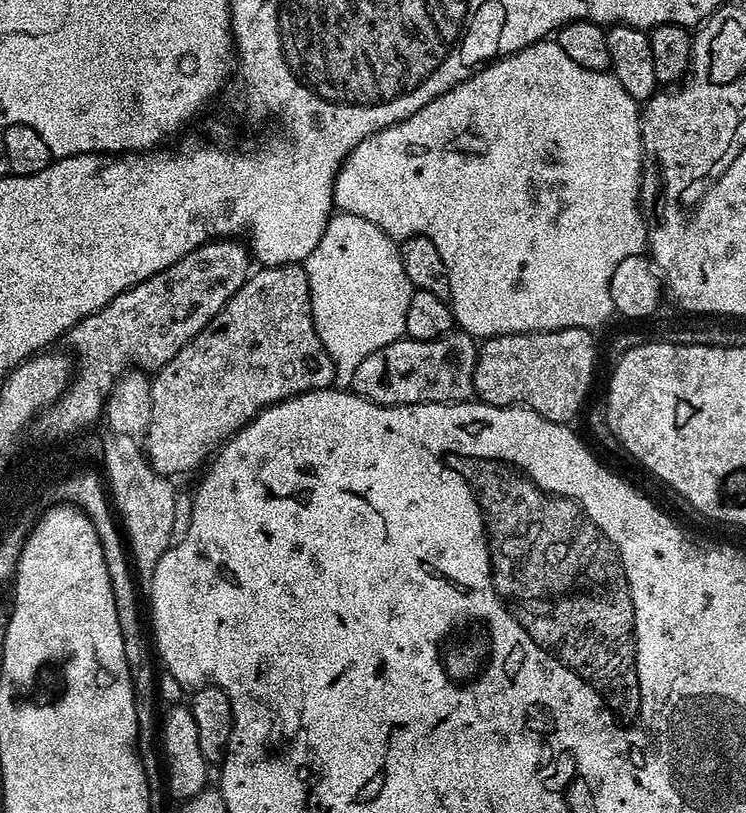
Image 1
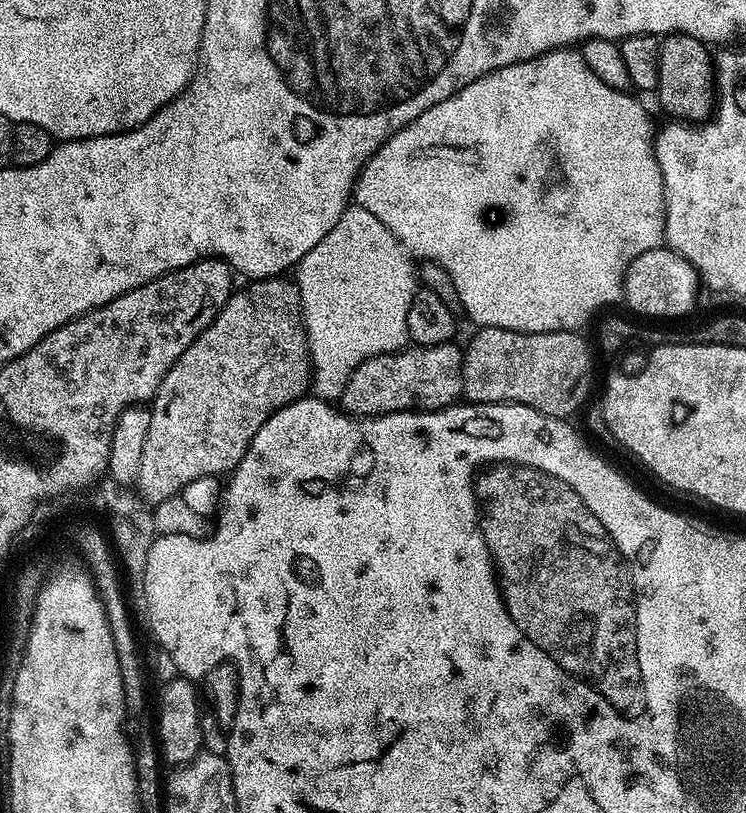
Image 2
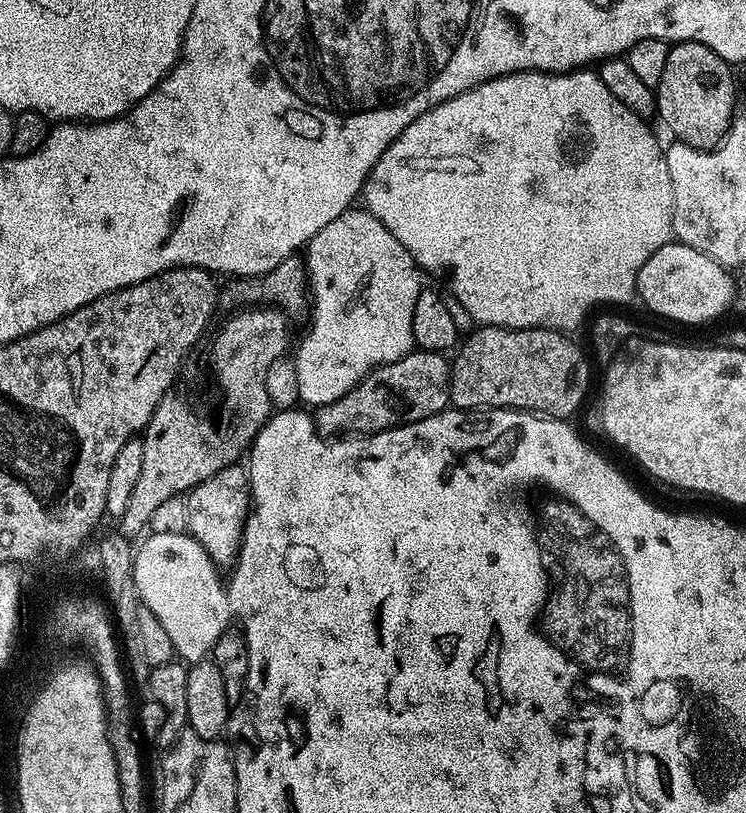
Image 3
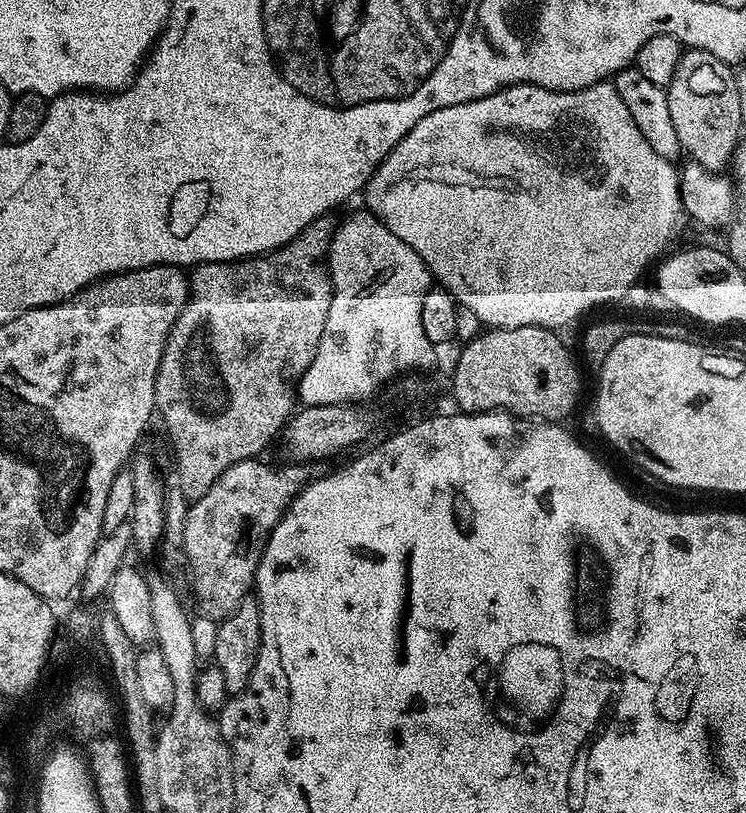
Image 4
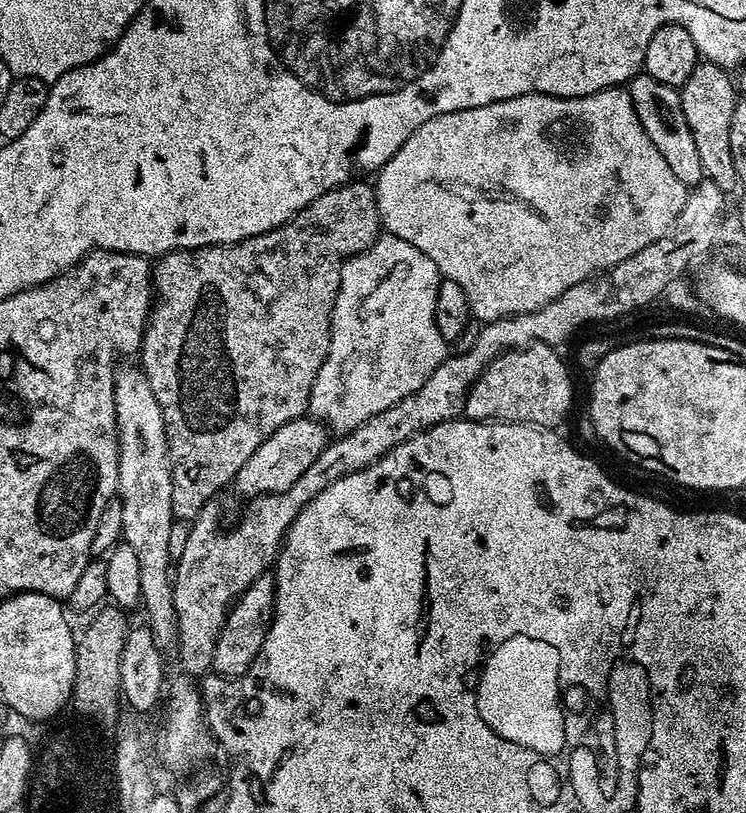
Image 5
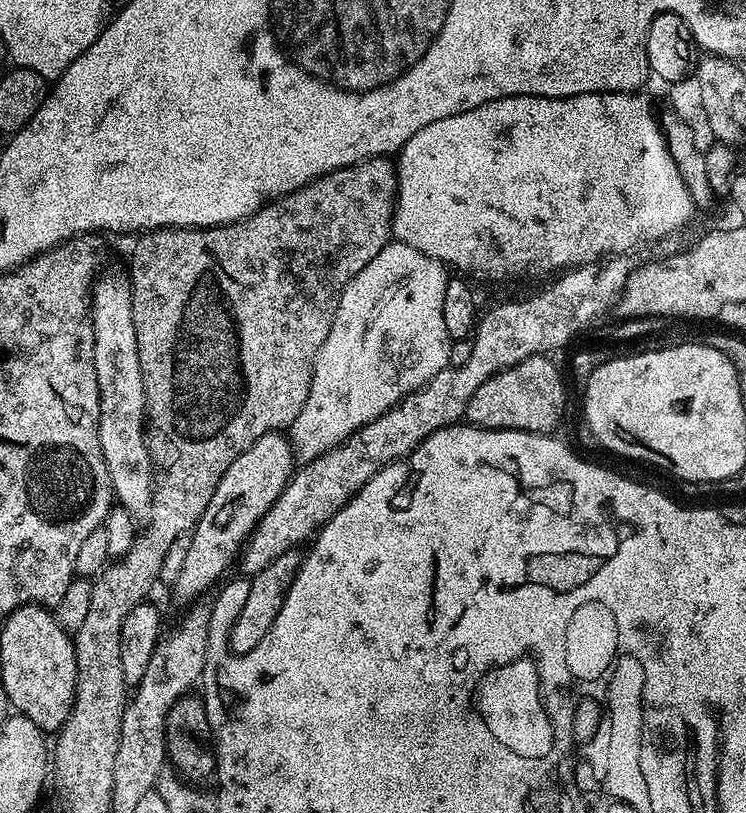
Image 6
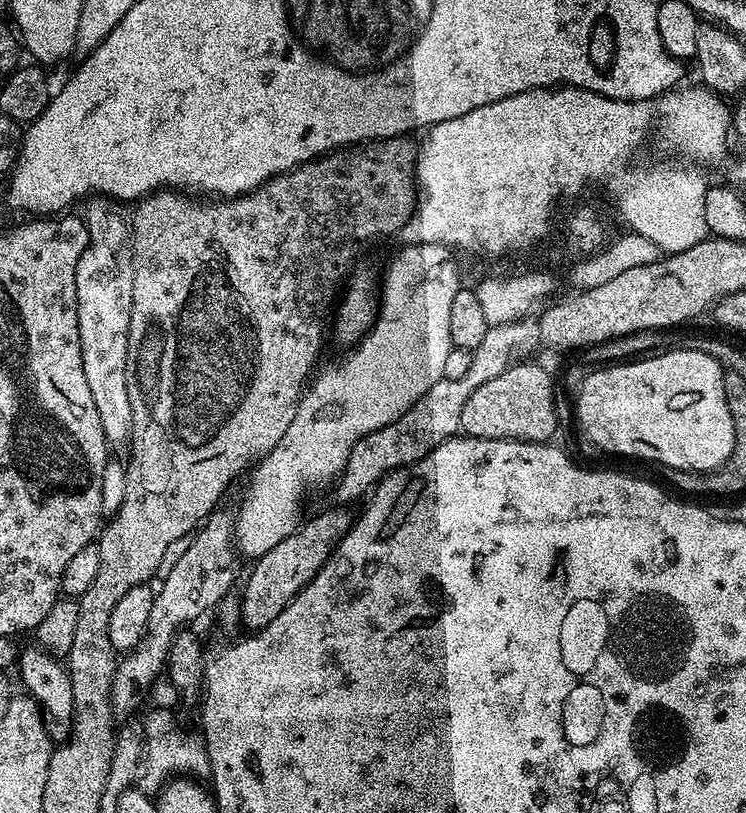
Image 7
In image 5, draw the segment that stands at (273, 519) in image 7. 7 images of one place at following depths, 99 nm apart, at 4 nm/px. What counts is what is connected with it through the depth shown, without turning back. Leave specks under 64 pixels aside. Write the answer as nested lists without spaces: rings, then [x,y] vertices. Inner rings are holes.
[[[381,234],[364,252],[359,252],[357,256],[351,256],[349,260],[344,261],[344,269],[340,271],[340,289],[338,298],[334,302],[332,311],[332,333],[330,334],[330,346],[328,347],[328,356],[322,362],[322,370],[318,370],[318,378],[312,387],[312,393],[308,399],[308,412],[311,419],[327,426],[333,433],[343,434],[349,432],[351,428],[357,428],[366,418],[374,418],[374,414],[382,414],[382,410],[390,410],[394,402],[406,398],[406,394],[414,394],[434,374],[434,370],[444,361],[444,357],[449,355],[450,344],[442,338],[438,332],[438,326],[434,322],[434,306],[438,302],[438,286],[441,282],[440,271],[410,242],[402,242],[402,238]]]

